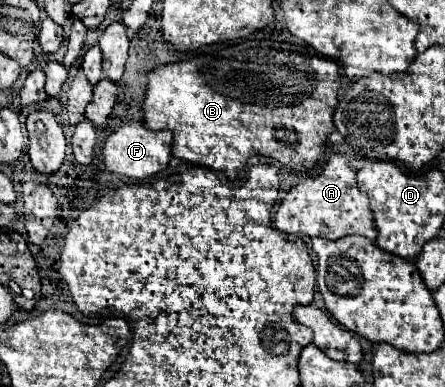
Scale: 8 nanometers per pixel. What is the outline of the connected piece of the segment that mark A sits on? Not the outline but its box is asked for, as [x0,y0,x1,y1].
[275,155,377,241]

